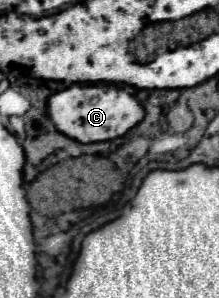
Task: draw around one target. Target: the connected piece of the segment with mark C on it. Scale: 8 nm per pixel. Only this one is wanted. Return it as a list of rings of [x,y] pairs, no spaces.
[[[74,84],[62,92],[56,92],[46,100],[46,112],[50,122],[62,134],[82,144],[104,142],[124,136],[144,118],[144,108],[130,92],[108,84]]]

